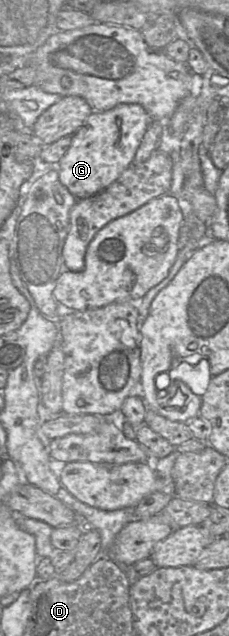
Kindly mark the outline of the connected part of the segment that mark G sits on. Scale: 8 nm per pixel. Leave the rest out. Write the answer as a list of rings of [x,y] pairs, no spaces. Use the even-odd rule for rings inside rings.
[[[120,104],[108,111],[93,111],[72,135],[70,148],[59,161],[59,180],[77,199],[94,196],[127,169],[135,157],[151,118],[140,104]]]

